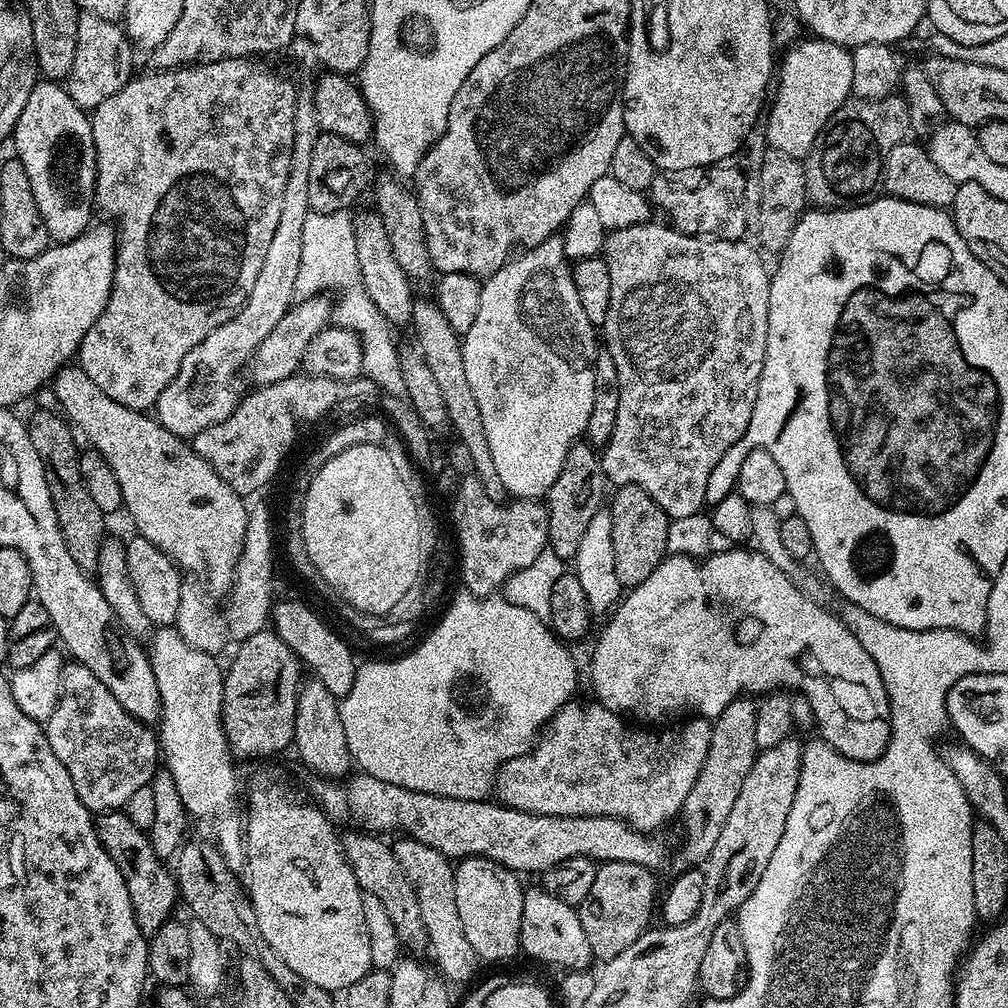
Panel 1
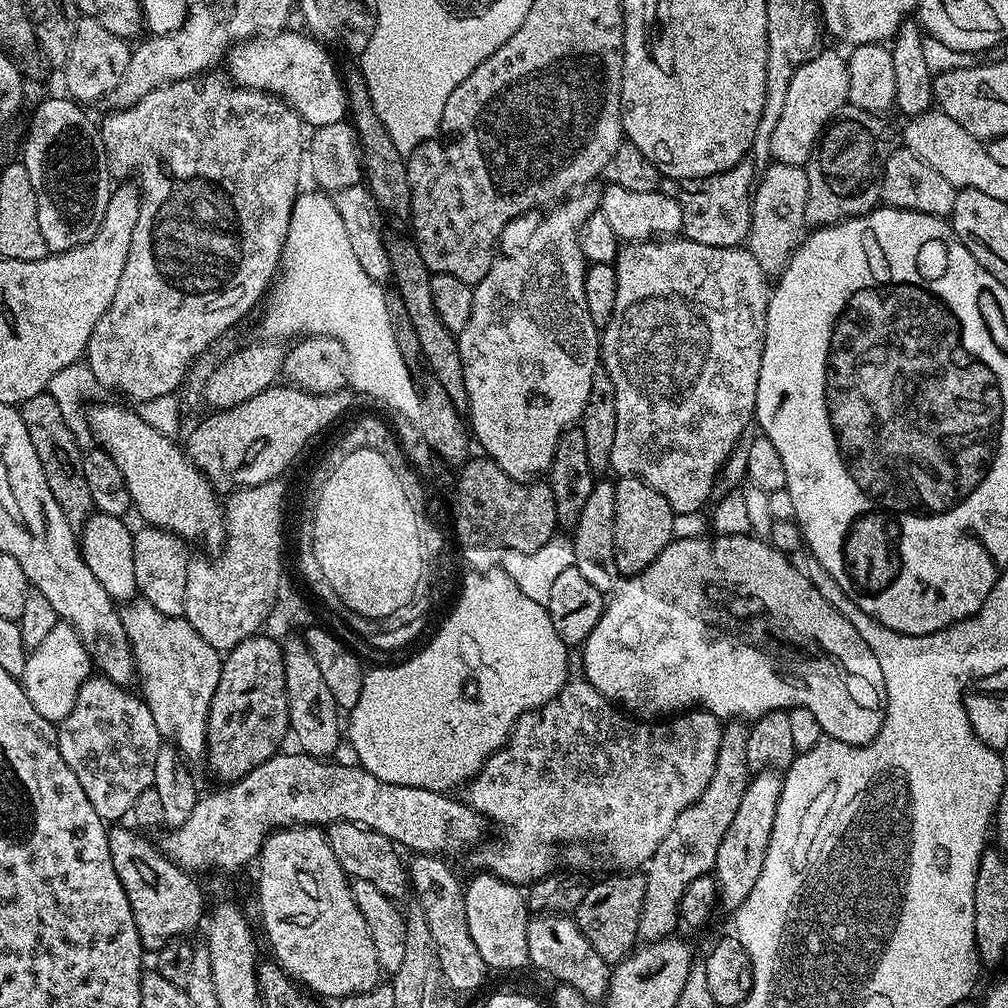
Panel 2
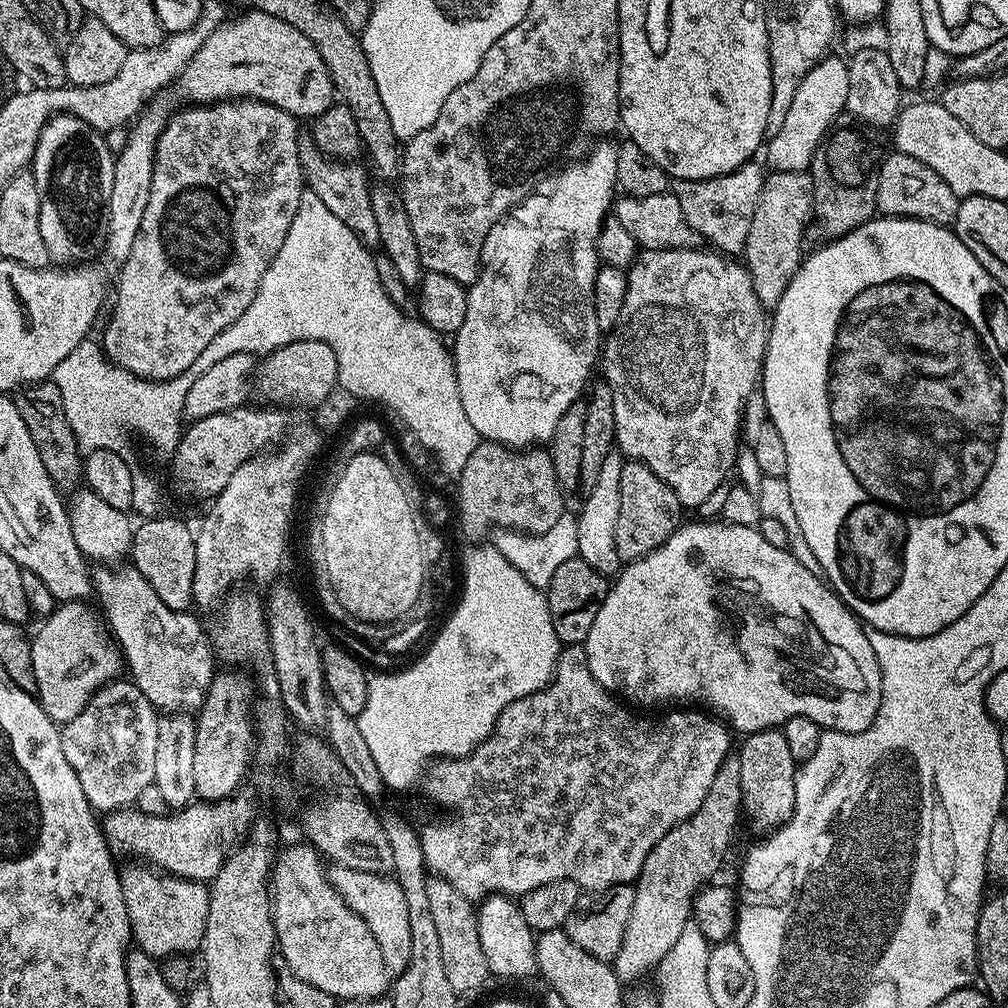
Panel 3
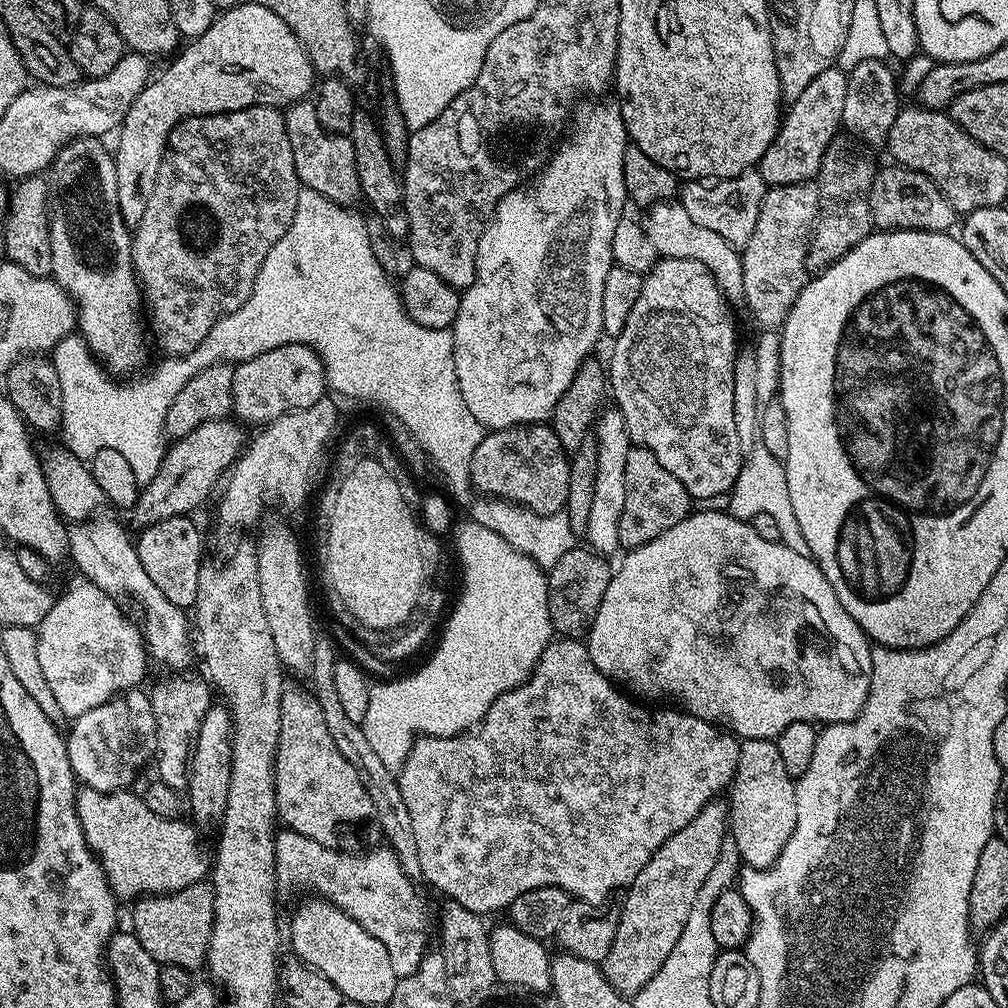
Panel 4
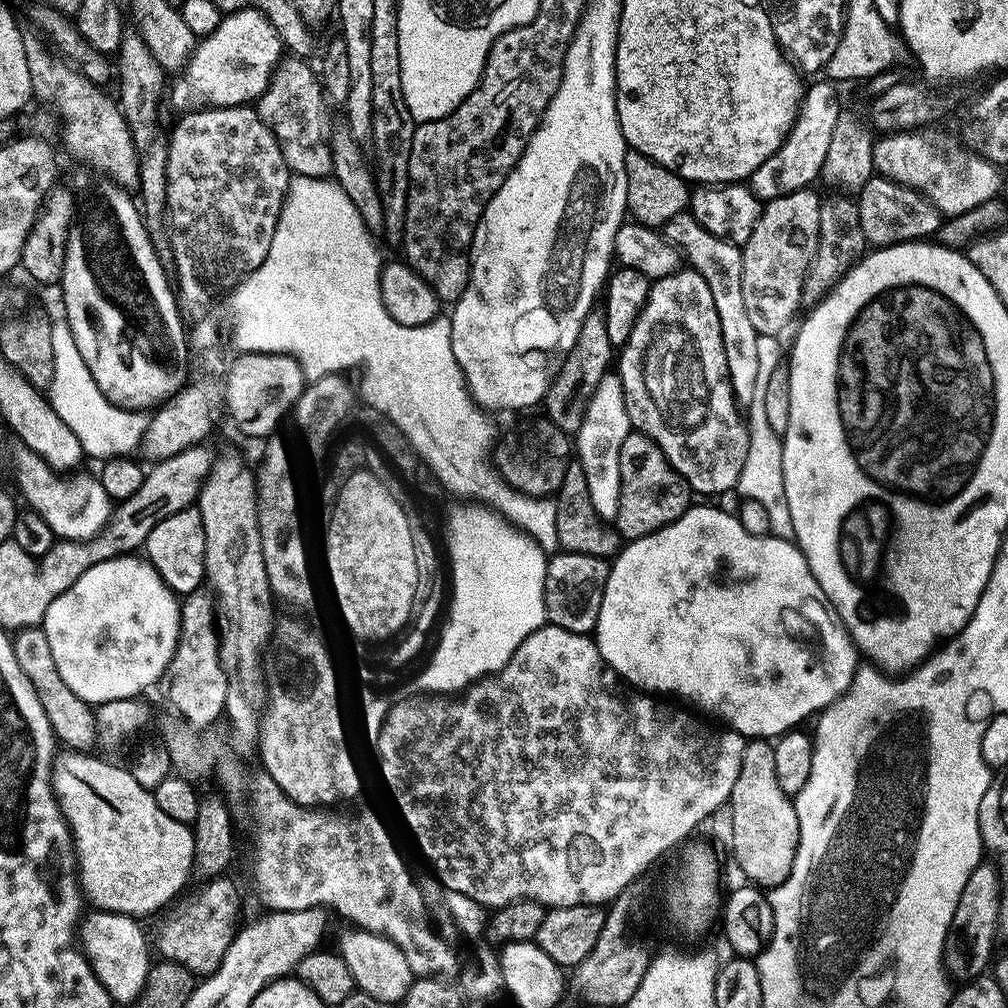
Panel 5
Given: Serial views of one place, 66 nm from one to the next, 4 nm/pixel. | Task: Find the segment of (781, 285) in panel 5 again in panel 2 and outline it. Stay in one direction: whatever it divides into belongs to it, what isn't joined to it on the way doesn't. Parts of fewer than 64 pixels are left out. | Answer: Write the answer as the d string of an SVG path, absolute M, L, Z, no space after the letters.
M773 162L759 173L752 193L752 225L746 247L764 273L783 272L788 259L801 243L806 232L807 201L808 174L801 165Z

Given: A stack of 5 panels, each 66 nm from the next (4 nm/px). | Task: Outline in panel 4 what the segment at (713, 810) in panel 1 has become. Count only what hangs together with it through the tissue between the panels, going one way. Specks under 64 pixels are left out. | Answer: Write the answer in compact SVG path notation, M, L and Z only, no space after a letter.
M723 799L711 800L682 830L670 834L658 850L638 870L623 893L624 904L619 905L620 917L610 950L602 961L604 977L614 990L635 994L642 990L674 949L689 917L690 906L710 875L722 842L730 832L730 808Z

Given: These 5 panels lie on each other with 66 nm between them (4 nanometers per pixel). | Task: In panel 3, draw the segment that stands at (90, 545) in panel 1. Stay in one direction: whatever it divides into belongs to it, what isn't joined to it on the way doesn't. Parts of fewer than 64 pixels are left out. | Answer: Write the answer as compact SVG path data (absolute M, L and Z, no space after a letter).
M55 382L25 384L15 393L14 399L18 414L22 414L22 422L26 422L26 430L30 430L30 438L34 438L34 446L38 446L38 454L42 454L46 474L50 474L61 493L71 493L82 480L82 453L74 438L74 430L70 430L70 422L66 422L62 390L58 390Z

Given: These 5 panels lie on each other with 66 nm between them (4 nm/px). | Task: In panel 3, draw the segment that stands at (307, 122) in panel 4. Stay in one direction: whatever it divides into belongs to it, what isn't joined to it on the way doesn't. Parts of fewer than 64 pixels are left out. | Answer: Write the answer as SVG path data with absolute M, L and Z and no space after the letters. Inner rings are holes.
M304 134L300 137L298 146L298 158L304 171L304 183L318 198L322 198L322 203L329 208L337 218L342 218L350 230L363 244L369 246L379 245L378 225L374 219L374 206L370 202L369 173L359 168L356 162L337 162L321 152L311 135ZM368 175L368 176L367 176Z

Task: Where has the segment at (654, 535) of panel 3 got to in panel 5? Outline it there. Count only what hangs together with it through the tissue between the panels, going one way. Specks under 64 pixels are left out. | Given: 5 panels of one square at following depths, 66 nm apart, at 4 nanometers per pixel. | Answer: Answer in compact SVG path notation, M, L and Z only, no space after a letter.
M635 430L629 432L626 442L622 442L622 454L618 454L620 471L620 509L614 527L625 541L637 540L646 534L662 530L674 522L690 506L688 483L670 466L666 454L649 436Z

